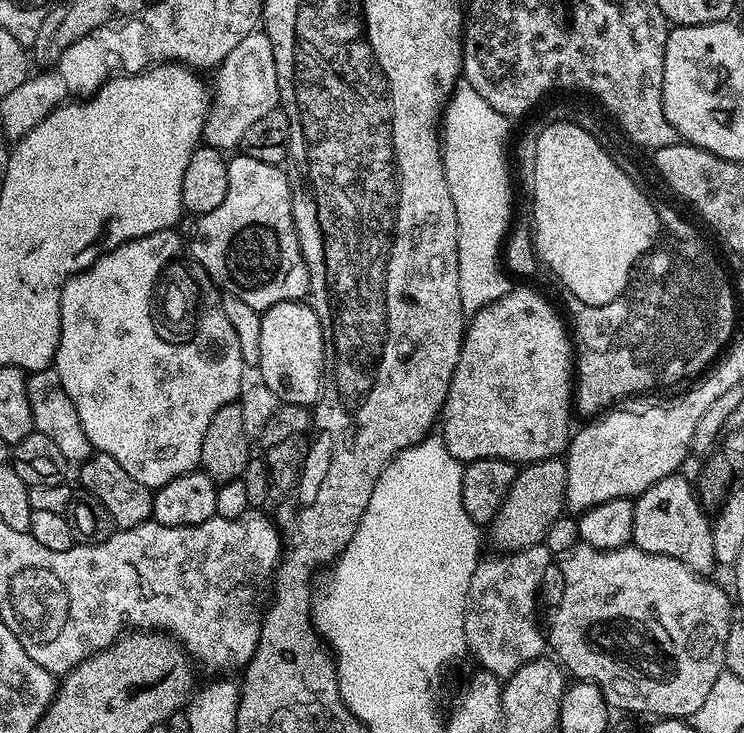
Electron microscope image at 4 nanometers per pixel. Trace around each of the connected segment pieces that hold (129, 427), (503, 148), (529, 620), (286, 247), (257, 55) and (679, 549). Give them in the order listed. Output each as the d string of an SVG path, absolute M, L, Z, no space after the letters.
M176 230L170 234L155 232L154 238L143 236L137 240L120 244L114 250L107 252L105 256L99 256L86 271L71 276L60 291L60 341L54 367L58 378L62 378L62 386L66 390L66 394L70 394L70 402L74 402L74 410L78 410L82 430L86 430L86 436L90 438L93 449L110 454L110 458L114 458L114 462L118 462L118 466L122 466L122 470L126 470L126 474L130 474L130 478L134 478L134 482L142 482L142 486L153 490L166 486L166 482L170 482L182 474L194 472L200 468L202 438L206 438L206 426L210 426L210 418L214 418L214 414L218 414L218 410L222 410L222 406L237 403L246 384L246 379L244 380L246 365L242 358L242 350L234 348L218 352L218 359L213 360L211 350L194 346L191 342L173 342L161 335L158 331L157 321L155 319L152 321L157 277L166 265L168 254L174 253L174 250L182 250L182 240L180 240L179 234L180 232Z
M466 82L452 93L442 113L444 177L450 186L450 198L454 198L454 210L458 214L458 294L468 314L482 311L487 304L505 296L510 287L509 273L502 267L502 249L514 220L512 180L508 177L508 124L509 117L494 110L494 106L490 106L490 102L486 102L486 98L482 98L482 94Z
M544 544L523 548L520 552L484 558L476 564L467 591L464 615L465 645L485 671L508 679L526 662L539 659L546 650L546 638L536 618L538 590L552 561Z
M243 154L231 157L228 160L226 198L222 198L215 210L203 213L192 232L195 263L204 269L221 293L241 299L261 314L270 306L278 306L278 302L303 301L308 294L308 271L292 213L292 184L284 170L281 165L258 162L258 158Z
M257 30L246 34L246 38L242 38L242 42L238 42L238 46L234 46L234 50L230 50L230 54L226 54L226 58L215 69L216 88L214 84L214 91L210 96L210 107L208 109L208 120L204 124L204 134L202 137L203 143L210 148L219 148L221 150L235 149L242 142L242 134L246 134L246 130L250 130L253 122L258 122L258 118L263 118L265 114L270 114L270 110L274 110L280 103L280 91L278 90L278 70L274 64L274 46L270 42L270 38L262 30Z
M673 474L654 482L634 500L632 544L647 552L658 552L677 559L691 571L708 574L717 567L714 558L712 520L704 512L697 489L684 474Z

